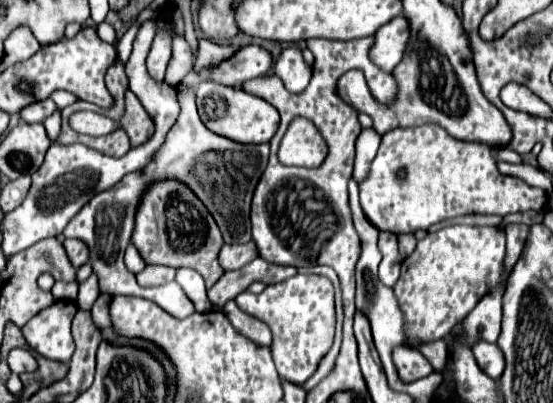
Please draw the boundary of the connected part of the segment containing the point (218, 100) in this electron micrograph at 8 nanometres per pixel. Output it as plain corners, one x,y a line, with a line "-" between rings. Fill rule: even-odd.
201,83
195,91
197,111
203,125
223,137
229,137
237,143
267,143
279,127
279,111
269,105
265,99
255,97
241,87
223,87
217,83

